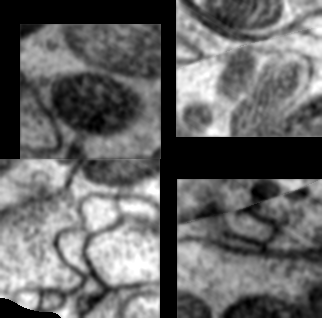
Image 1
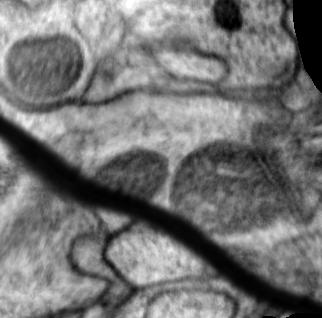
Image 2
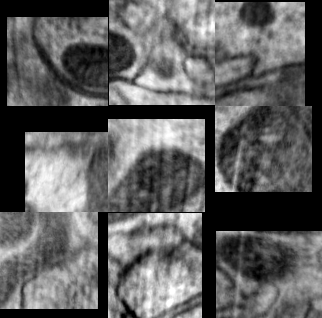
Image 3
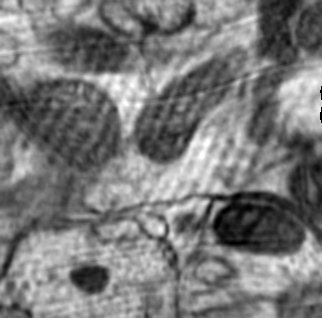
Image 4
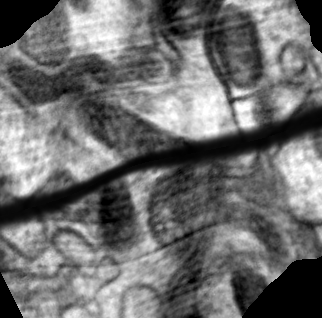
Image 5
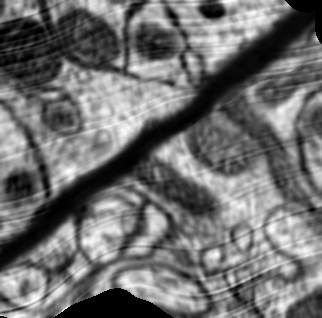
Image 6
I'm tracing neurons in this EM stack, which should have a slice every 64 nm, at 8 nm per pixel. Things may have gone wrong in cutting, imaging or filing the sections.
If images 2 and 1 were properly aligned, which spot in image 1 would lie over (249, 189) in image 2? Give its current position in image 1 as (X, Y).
(139, 39)

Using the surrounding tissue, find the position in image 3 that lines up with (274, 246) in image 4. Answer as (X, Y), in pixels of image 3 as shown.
(88, 51)

